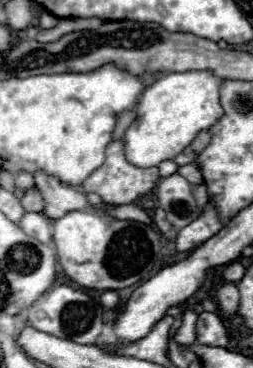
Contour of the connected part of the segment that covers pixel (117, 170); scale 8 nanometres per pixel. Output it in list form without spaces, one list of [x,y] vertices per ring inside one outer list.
[[[113,140],[107,146],[107,158],[105,158],[103,166],[99,166],[95,172],[91,172],[87,176],[87,180],[81,184],[81,188],[83,188],[83,192],[99,194],[109,204],[129,204],[129,202],[135,202],[139,198],[151,194],[153,188],[157,186],[157,182],[159,182],[159,168],[157,166],[153,166],[153,168],[131,166],[131,162],[127,162],[127,158],[125,158],[123,142]]]

